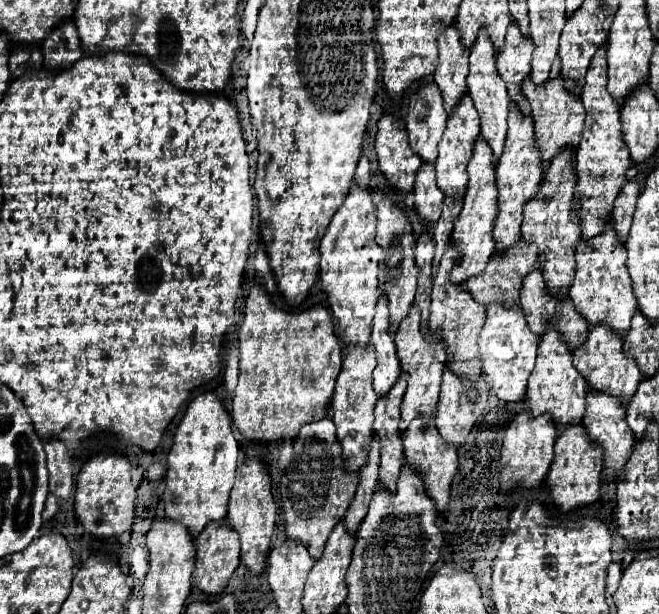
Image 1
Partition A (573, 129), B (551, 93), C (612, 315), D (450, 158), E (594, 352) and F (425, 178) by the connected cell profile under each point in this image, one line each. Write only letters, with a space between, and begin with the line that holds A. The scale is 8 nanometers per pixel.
A B
C
D
E
F

